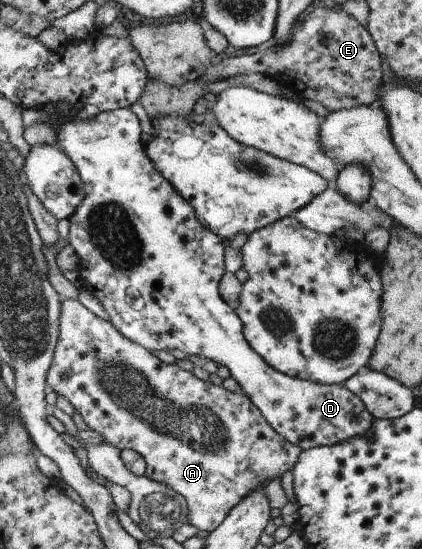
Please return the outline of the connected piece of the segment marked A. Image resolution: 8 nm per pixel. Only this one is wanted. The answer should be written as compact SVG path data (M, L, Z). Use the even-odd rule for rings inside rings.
M61 299L59 311L57 341L53 349L50 368L46 373L46 384L49 386L49 391L55 391L55 393L67 399L74 411L82 417L87 429L93 431L93 433L97 433L97 435L101 435L103 444L112 445L120 450L127 448L135 451L139 457L143 457L143 461L145 461L145 473L143 473L143 476L151 479L151 481L155 481L155 483L161 483L161 485L173 489L175 493L179 493L185 499L185 505L187 505L187 523L189 525L193 525L199 531L213 531L243 497L249 495L251 491L263 490L264 486L271 479L281 477L285 471L292 469L300 452L299 447L291 445L278 433L275 433L275 430L271 429L269 424L263 419L259 410L241 391L228 391L221 385L214 385L208 380L203 381L195 377L190 371L181 369L177 365L161 362L144 347L123 337L110 321L104 321L96 317L91 311L81 305L78 300Z

